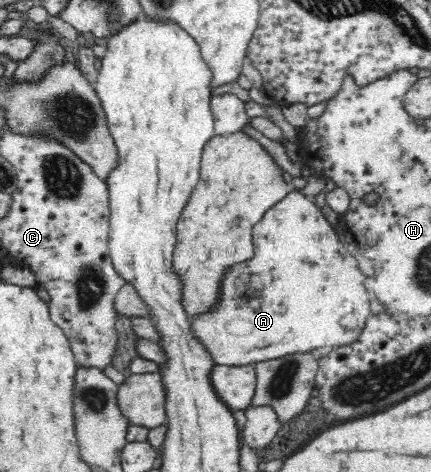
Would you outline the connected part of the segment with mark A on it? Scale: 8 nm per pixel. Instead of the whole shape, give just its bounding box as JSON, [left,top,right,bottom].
[189,190,370,365]

